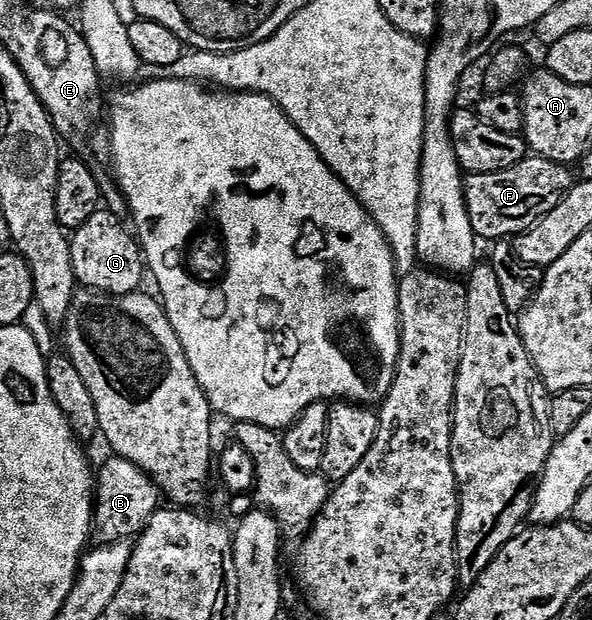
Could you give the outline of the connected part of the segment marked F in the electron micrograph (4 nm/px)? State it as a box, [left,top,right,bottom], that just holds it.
[464,156,574,240]

